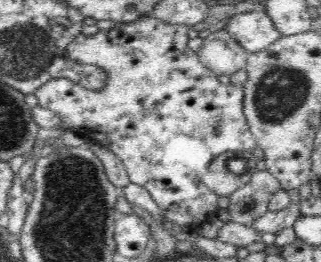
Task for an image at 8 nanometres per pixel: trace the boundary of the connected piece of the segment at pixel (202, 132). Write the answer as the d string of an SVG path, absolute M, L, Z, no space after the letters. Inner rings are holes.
M139 18L131 23L121 24L118 28L111 28L108 30L99 30L95 35L84 35L82 32L69 43L66 47L65 58L69 62L75 64L87 64L99 67L102 71L106 72L108 88L107 92L96 93L92 89L87 89L83 86L77 85L73 80L67 78L55 78L50 79L47 83L44 83L37 91L34 91L35 97L38 99L38 105L45 107L53 113L61 116L61 125L59 129L67 131L74 131L88 140L93 140L103 147L112 151L121 161L125 164L125 169L129 174L129 180L131 183L144 187L151 194L152 199L156 202L159 208L160 215L169 222L173 222L179 226L190 226L196 228L204 221L208 221L214 216L217 216L220 208L218 207L218 199L220 195L217 195L214 191L211 191L202 182L201 176L206 173L207 169L211 165L211 162L226 151L250 151L252 153L258 152L257 140L253 137L248 121L244 112L243 86L238 86L231 83L224 85L219 81L218 76L212 73L202 62L199 60L198 51L193 51L187 46L189 37L187 33L192 28L190 25L171 25L159 18Z

